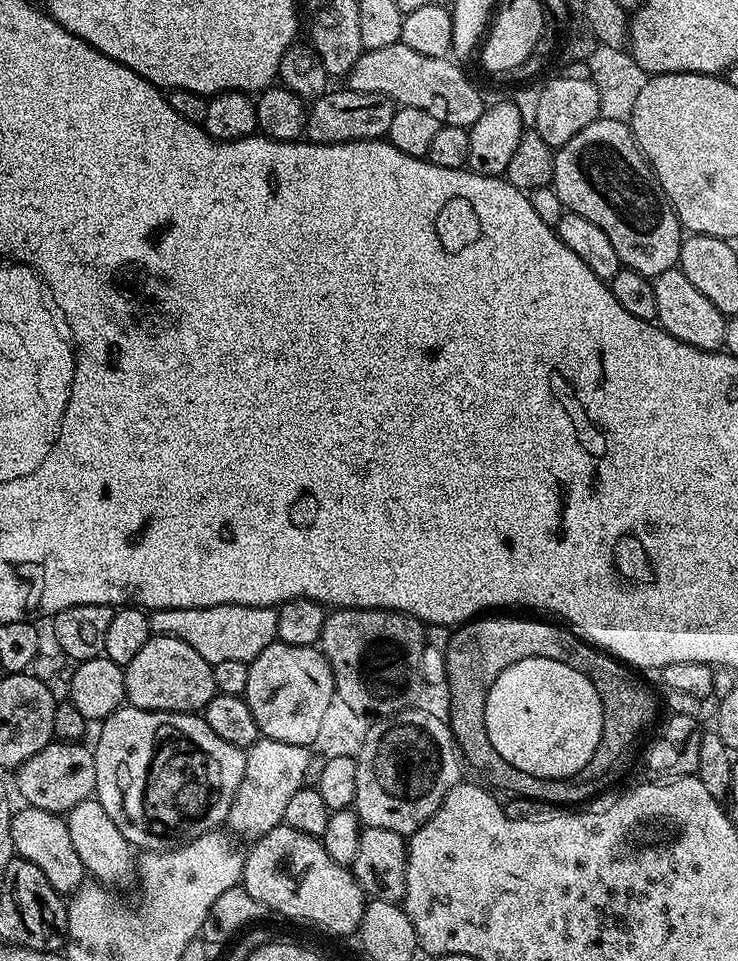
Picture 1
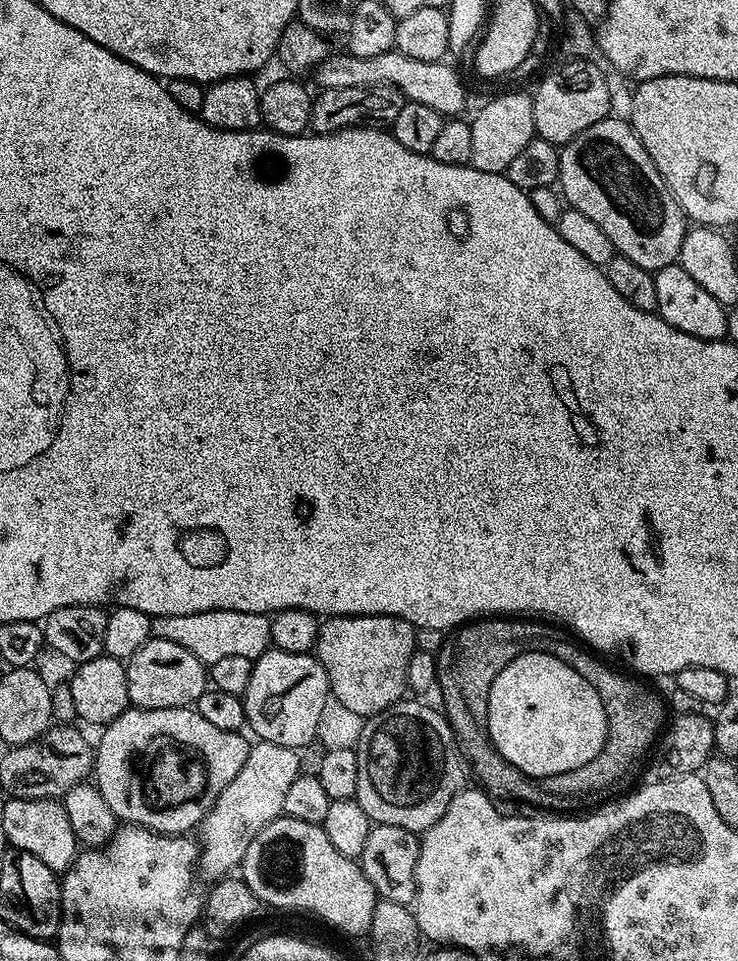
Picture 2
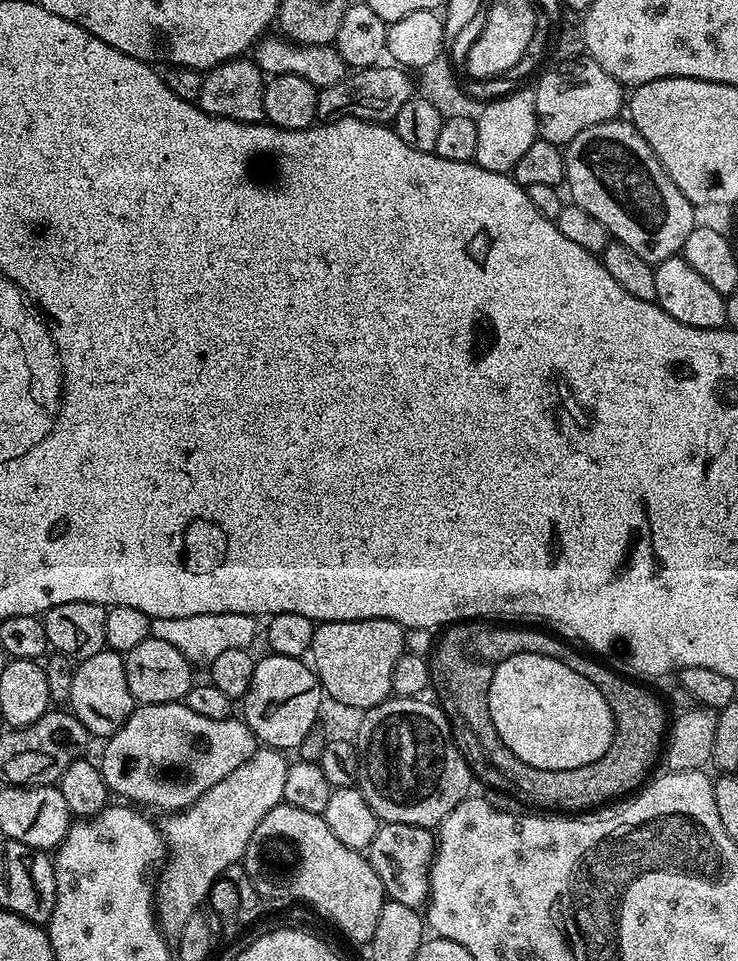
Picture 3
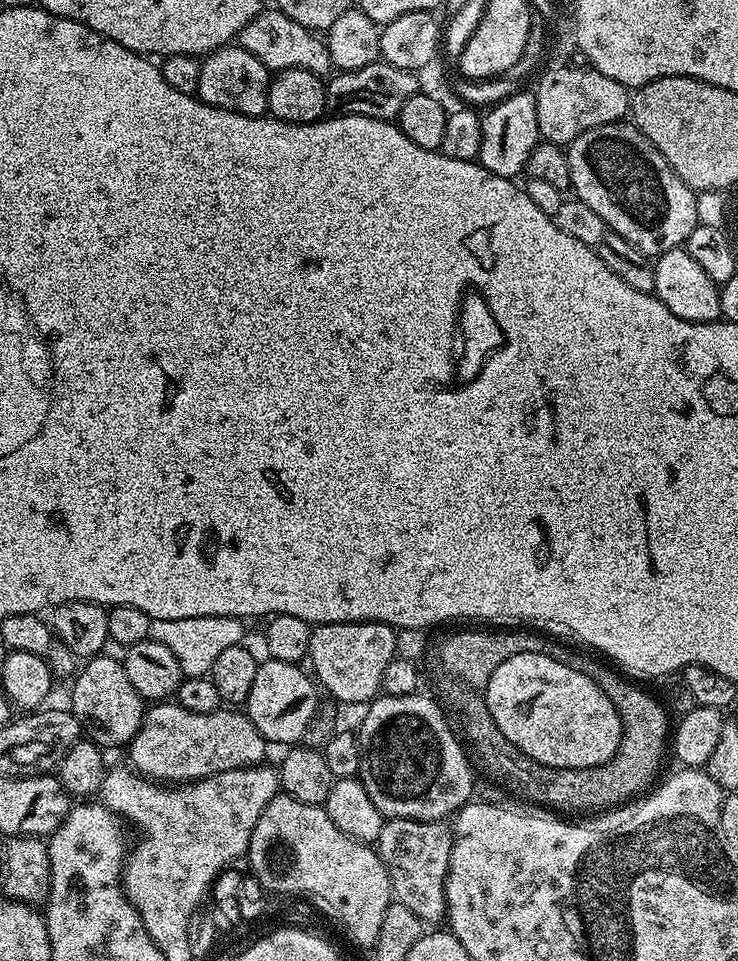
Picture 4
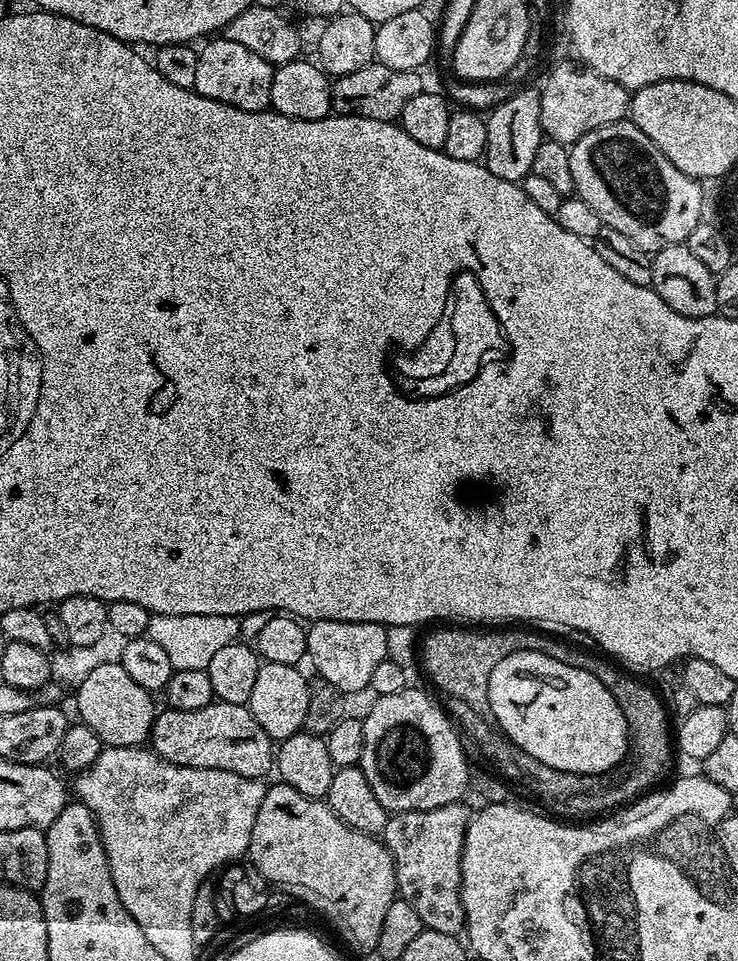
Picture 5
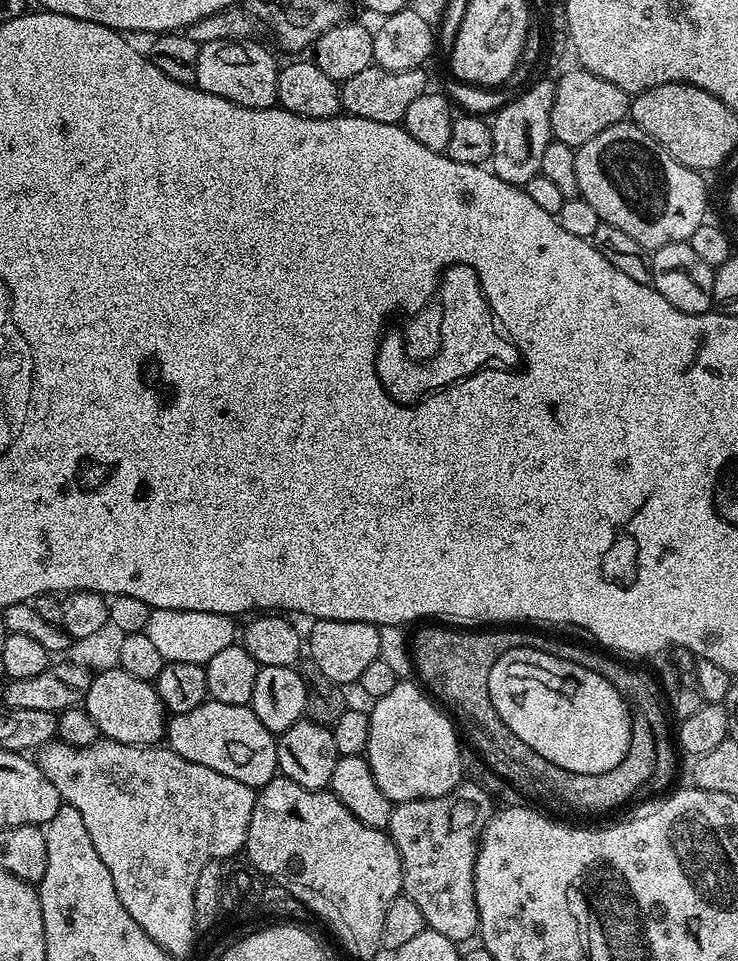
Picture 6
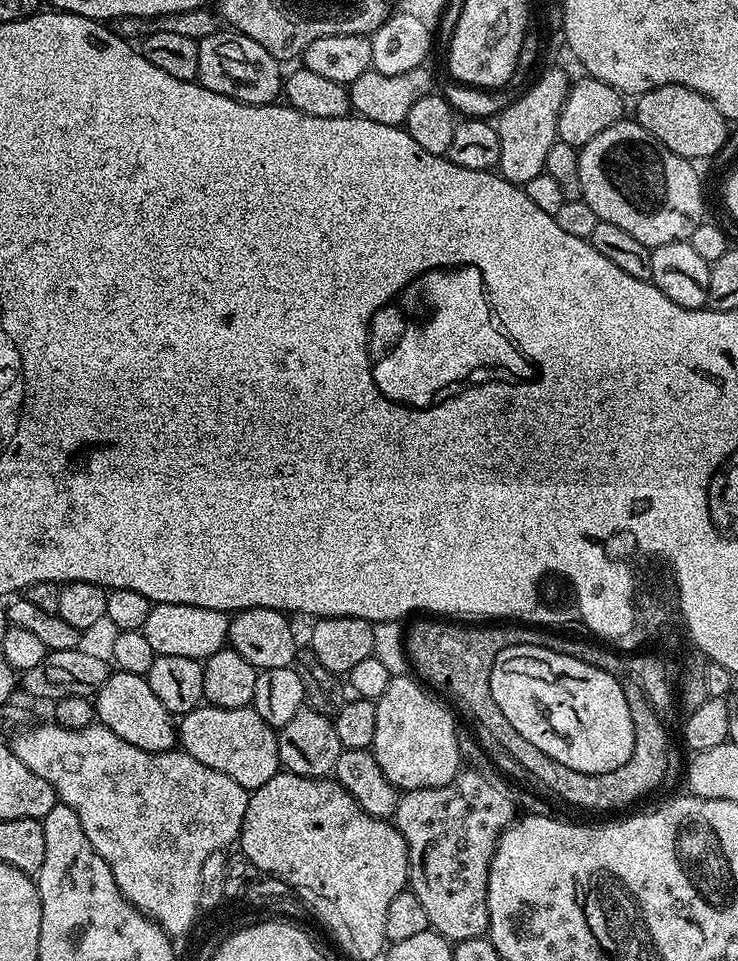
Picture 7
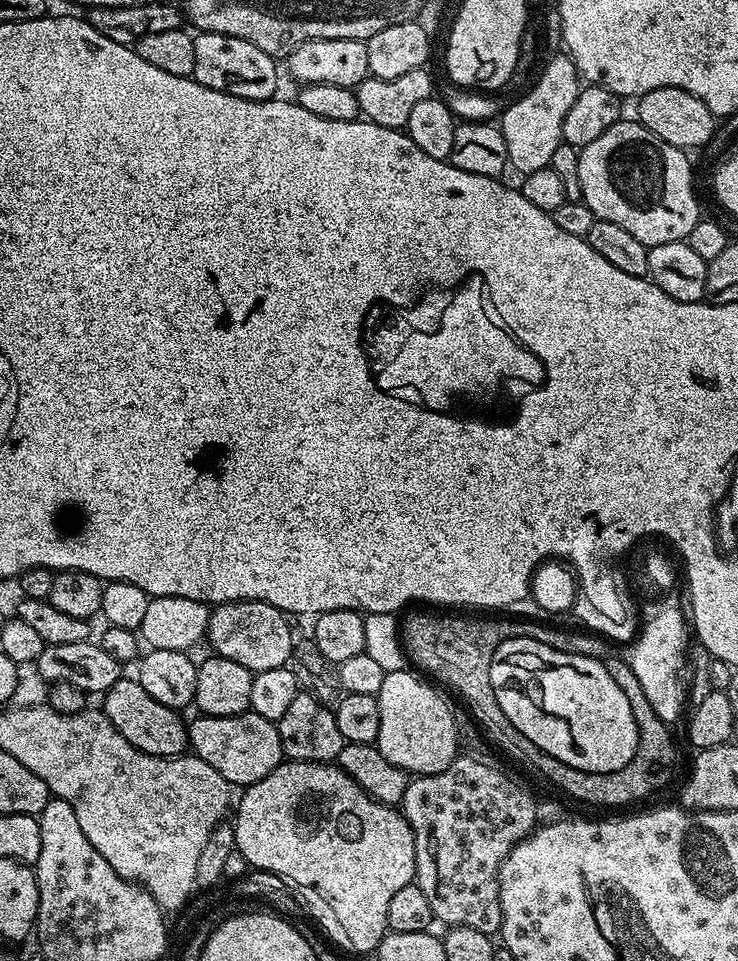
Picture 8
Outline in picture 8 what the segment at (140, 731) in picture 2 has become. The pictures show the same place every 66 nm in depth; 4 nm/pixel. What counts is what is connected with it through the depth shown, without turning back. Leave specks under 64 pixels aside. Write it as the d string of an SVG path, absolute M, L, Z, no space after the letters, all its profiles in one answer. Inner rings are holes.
M249 710L237 716L206 716L200 714L195 718L197 720L193 724L191 721L187 725L191 751L202 762L210 762L210 766L214 766L214 770L218 770L218 774L222 774L222 778L226 778L229 785L247 786L258 782L262 778L266 778L266 774L270 774L270 770L277 768L285 759L282 742L275 723L262 718L257 712Z

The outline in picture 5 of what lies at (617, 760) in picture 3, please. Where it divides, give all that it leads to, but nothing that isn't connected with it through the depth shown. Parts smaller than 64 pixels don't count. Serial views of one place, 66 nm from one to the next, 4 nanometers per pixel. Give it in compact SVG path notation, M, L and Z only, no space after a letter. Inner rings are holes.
M595 651L592 652L585 654L582 666L587 672L594 674L594 678L598 678L598 682L602 682L602 686L606 686L606 690L610 690L610 694L614 694L614 698L626 718L630 733L630 756L631 759L636 759L636 772L625 775L622 781L639 797L659 785L656 783L667 774L668 763L671 762L672 756L674 757L674 748L670 743L670 724L668 728L670 712L660 692L658 694L650 685L635 680L635 678L640 678L629 674L623 667L613 663L611 659L605 658Z

